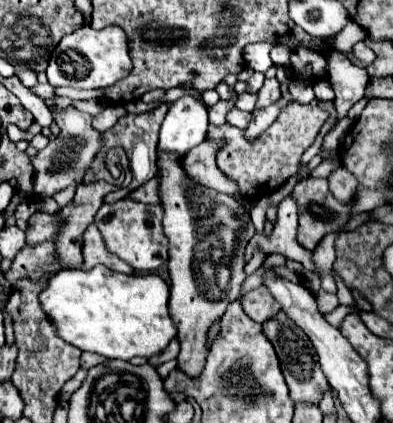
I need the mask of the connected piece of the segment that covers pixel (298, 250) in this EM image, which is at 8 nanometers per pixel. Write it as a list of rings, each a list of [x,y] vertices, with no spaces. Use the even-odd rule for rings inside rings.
[[[286,197],[280,201],[278,205],[278,219],[274,225],[274,231],[270,237],[266,237],[264,233],[256,233],[250,241],[250,245],[246,247],[246,259],[250,261],[254,247],[260,245],[268,255],[270,253],[280,253],[288,259],[294,259],[298,263],[304,265],[306,271],[314,273],[320,277],[320,271],[316,269],[314,261],[312,261],[312,251],[304,249],[298,239],[296,239],[296,229],[298,229],[298,211],[296,211],[296,201],[292,197]]]

